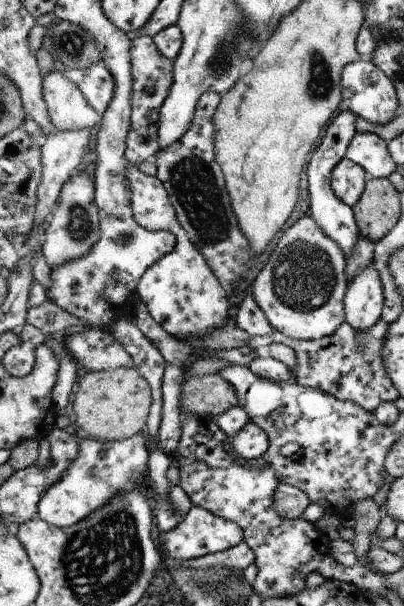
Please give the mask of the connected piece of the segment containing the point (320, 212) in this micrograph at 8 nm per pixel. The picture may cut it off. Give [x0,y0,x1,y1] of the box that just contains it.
[308,110,359,259]

